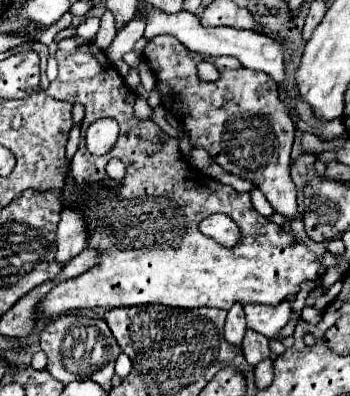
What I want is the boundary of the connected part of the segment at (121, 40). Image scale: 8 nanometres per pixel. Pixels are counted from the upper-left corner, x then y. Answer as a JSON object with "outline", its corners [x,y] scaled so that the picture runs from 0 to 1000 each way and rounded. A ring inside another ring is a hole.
{"outline":[[[369,58],[369,68],[363,73],[346,73],[340,83],[334,83],[334,93],[323,98],[323,109],[317,109],[317,119],[306,124],[306,144],[317,149],[317,154],[334,154],[334,149],[346,149],[363,129],[374,129],[380,124],[380,114],[409,93],[409,78],[414,78],[414,58]]]}

